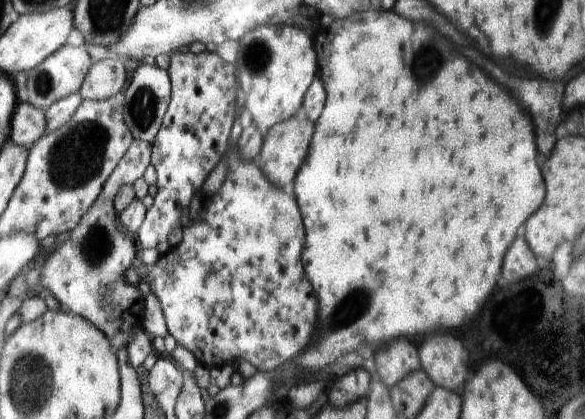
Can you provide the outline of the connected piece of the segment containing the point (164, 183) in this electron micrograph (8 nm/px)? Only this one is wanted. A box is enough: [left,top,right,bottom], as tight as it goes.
[134,49,237,256]

